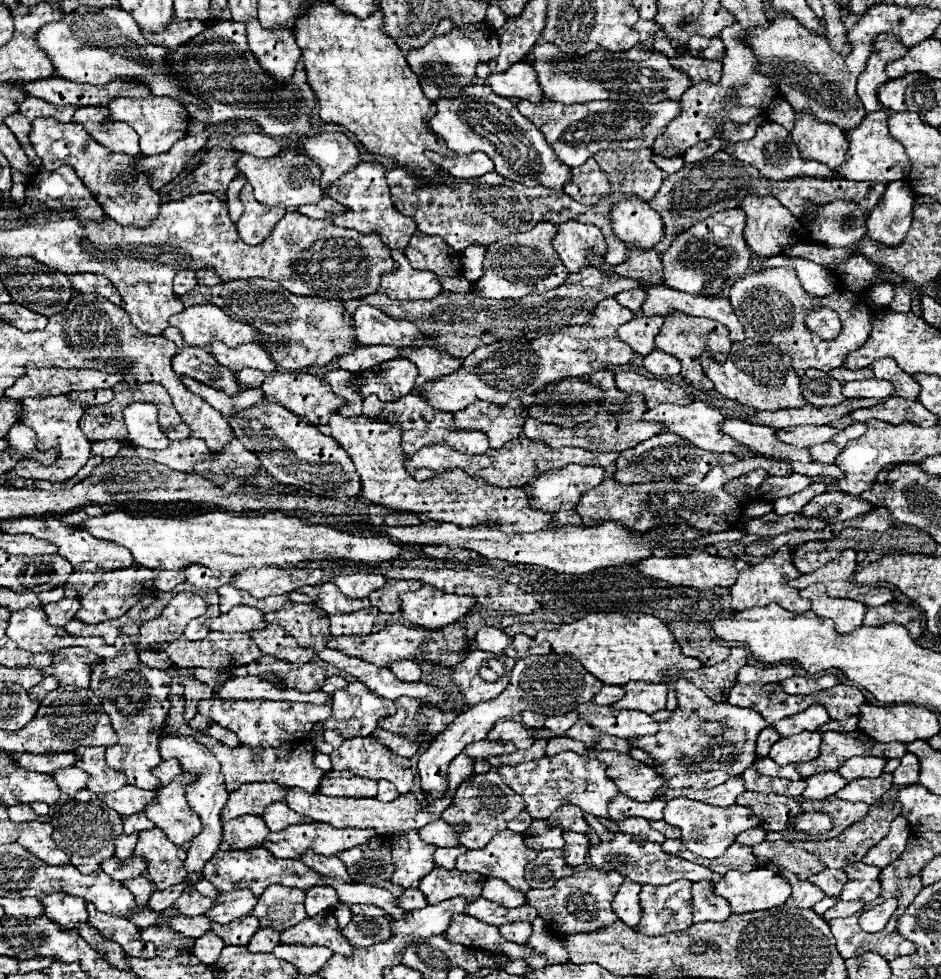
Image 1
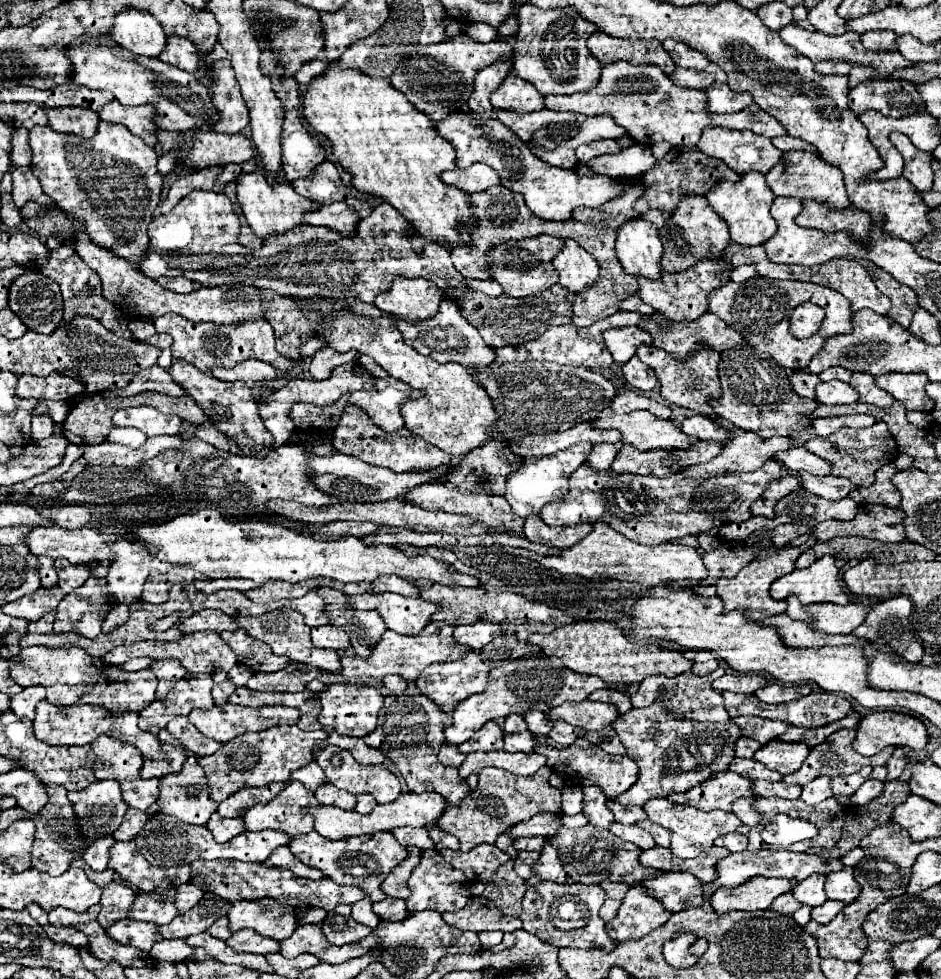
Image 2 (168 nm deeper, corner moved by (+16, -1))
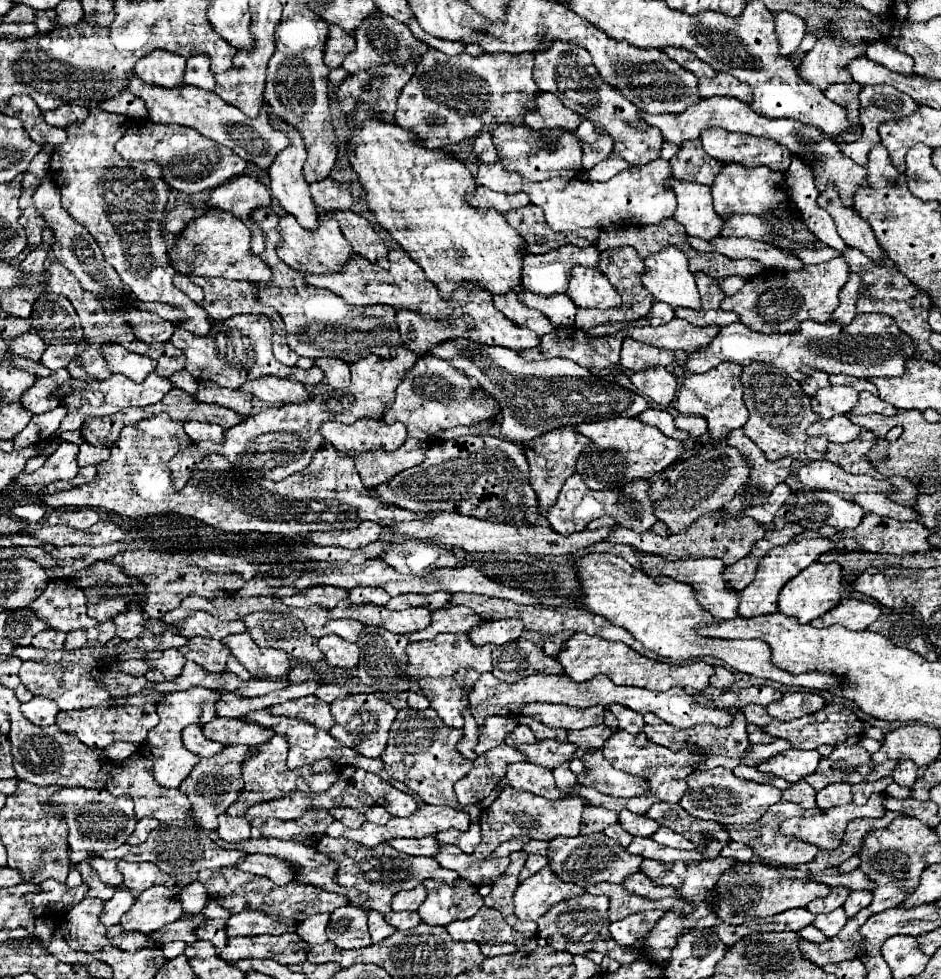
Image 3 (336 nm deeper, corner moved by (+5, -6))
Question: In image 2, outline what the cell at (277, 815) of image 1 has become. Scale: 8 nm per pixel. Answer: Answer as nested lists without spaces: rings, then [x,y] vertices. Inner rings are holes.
[[[290,782],[268,804],[256,804],[244,814],[246,830],[258,832],[266,828],[274,830],[284,830],[286,834],[298,836],[310,832],[312,826],[312,816],[302,814],[300,806],[316,806],[318,801],[314,798],[314,793],[306,790],[301,782]]]

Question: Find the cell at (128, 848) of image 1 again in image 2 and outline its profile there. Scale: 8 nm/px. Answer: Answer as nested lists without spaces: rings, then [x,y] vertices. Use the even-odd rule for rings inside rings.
[[[102,836],[98,838],[94,844],[88,846],[88,852],[84,852],[84,860],[86,864],[96,870],[96,872],[102,872],[106,866],[108,866],[108,850],[110,846],[114,844],[116,840],[112,836]]]

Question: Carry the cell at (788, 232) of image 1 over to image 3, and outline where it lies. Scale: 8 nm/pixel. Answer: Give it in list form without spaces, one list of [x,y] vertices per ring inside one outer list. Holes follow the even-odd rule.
[[[725,163],[711,185],[715,211],[725,217],[733,213],[751,213],[751,215],[769,215],[779,203],[787,199],[785,175],[769,167],[743,167],[739,163]]]

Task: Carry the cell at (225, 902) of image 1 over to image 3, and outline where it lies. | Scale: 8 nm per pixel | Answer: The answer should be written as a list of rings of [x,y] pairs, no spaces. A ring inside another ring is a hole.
[[[191,917],[191,919],[179,919],[171,925],[165,927],[165,935],[169,935],[171,941],[183,941],[183,943],[193,943],[197,941],[195,937],[195,929],[199,923],[203,923],[203,917]]]

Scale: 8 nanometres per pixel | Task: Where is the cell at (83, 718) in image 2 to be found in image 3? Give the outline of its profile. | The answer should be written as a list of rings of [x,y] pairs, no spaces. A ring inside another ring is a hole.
[[[131,695],[125,697],[111,697],[107,703],[97,707],[79,709],[79,711],[61,711],[57,715],[59,729],[79,737],[81,743],[89,747],[107,747],[115,741],[135,741],[143,743],[147,737],[147,727],[153,727],[157,721],[157,703],[151,695]]]

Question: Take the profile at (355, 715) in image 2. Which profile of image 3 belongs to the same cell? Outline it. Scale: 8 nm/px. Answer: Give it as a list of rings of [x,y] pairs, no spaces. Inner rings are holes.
[[[349,695],[345,699],[333,701],[331,713],[335,719],[335,725],[329,729],[329,733],[339,743],[343,743],[349,749],[355,749],[363,757],[373,757],[373,759],[381,757],[389,739],[389,727],[397,715],[397,711],[387,701],[381,701],[375,695]]]

